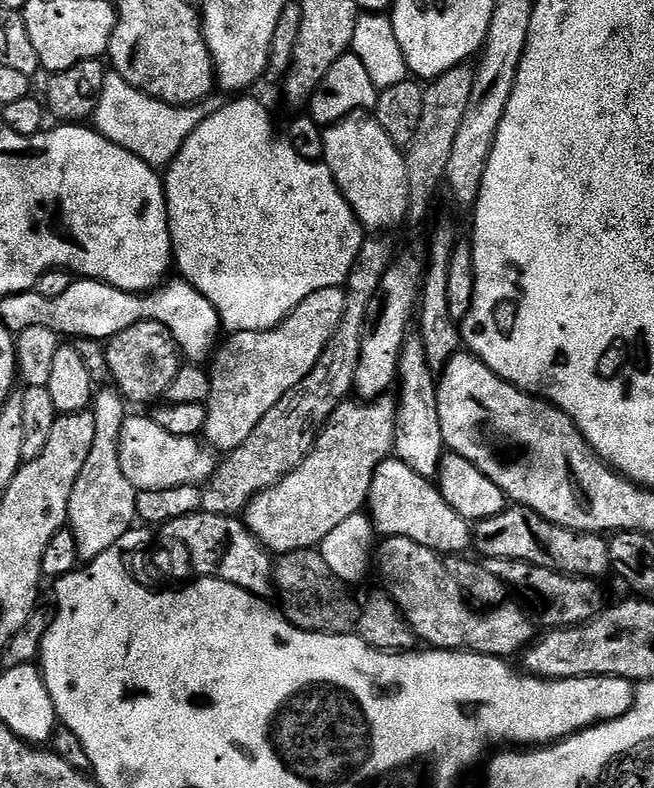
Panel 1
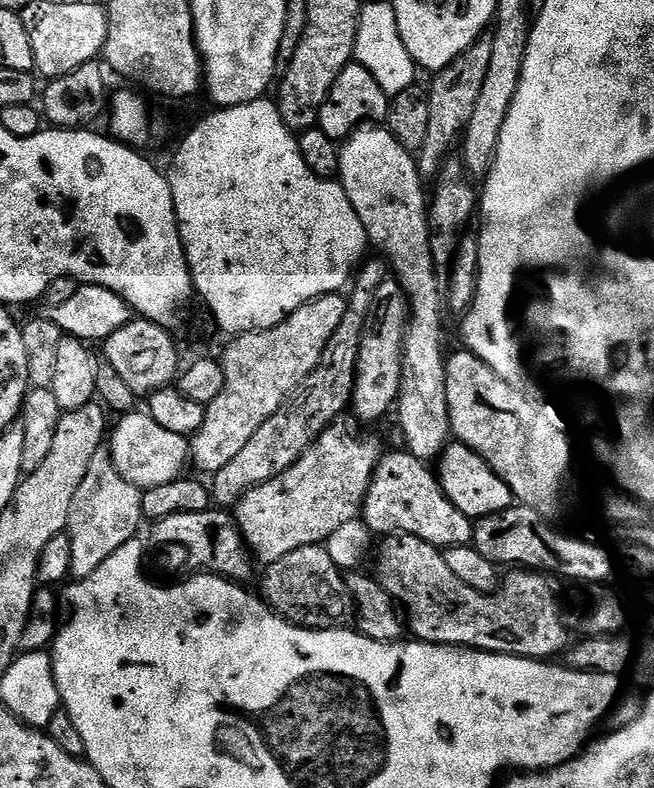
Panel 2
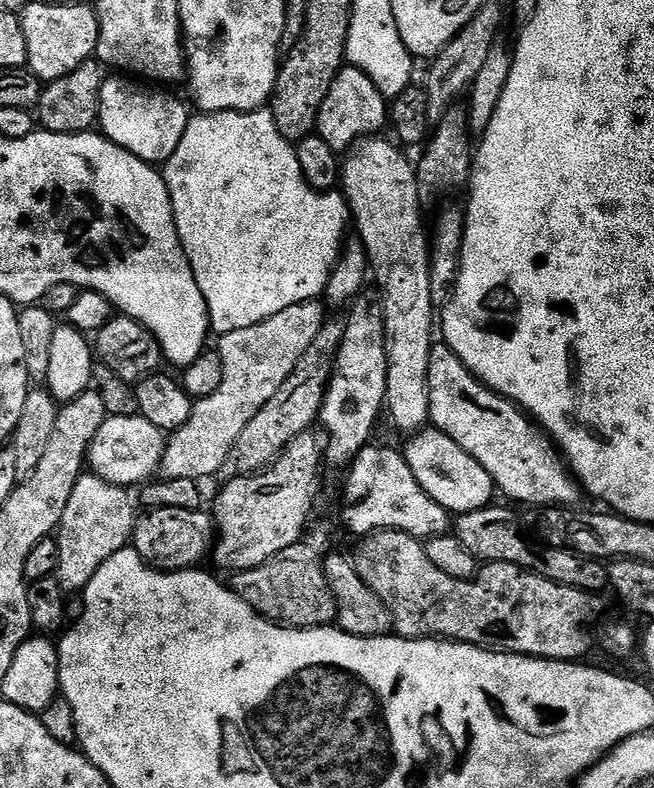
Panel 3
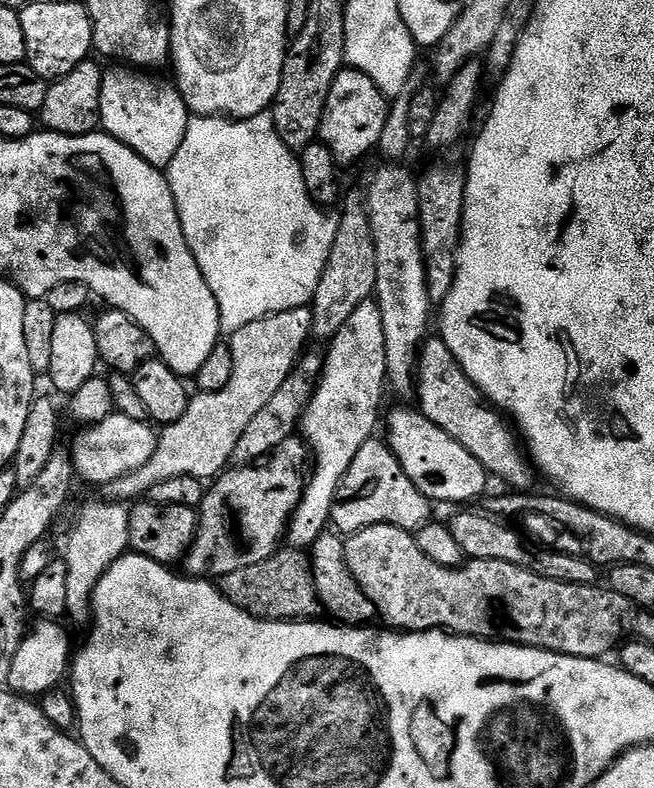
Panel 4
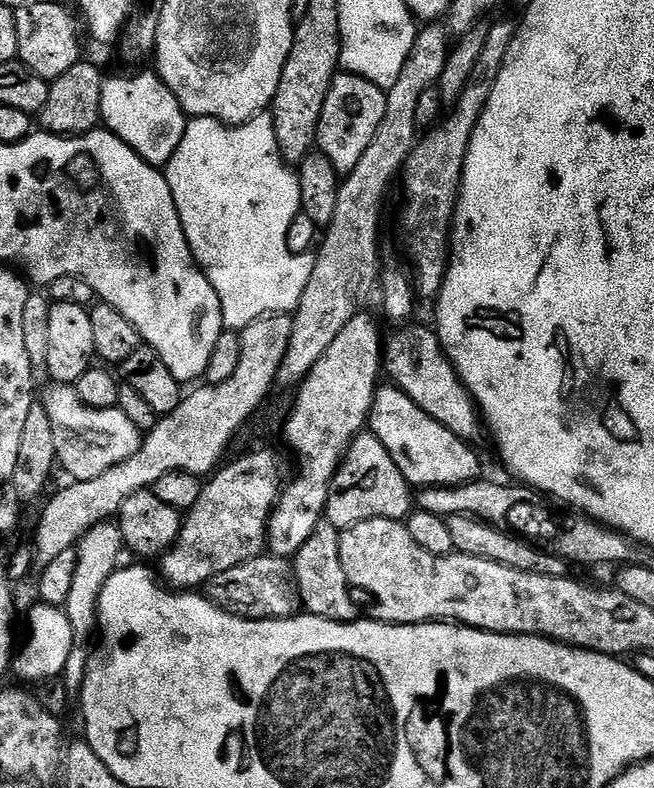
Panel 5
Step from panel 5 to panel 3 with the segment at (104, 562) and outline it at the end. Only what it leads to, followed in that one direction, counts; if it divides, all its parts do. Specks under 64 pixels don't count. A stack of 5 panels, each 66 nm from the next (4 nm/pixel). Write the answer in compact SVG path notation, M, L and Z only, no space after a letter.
M82 474L74 486L74 494L70 494L70 502L66 502L66 510L60 519L60 526L55 533L58 542L58 570L55 577L60 581L60 587L65 593L83 593L85 586L98 574L102 562L114 558L122 549L129 547L132 543L132 531L136 525L138 515L138 504L127 487L119 484L106 482L102 477L95 474Z

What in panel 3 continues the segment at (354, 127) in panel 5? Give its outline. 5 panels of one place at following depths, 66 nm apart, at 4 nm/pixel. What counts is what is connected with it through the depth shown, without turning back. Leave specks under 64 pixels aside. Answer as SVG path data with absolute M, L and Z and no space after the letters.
M345 66L337 72L332 80L330 90L322 102L322 106L316 109L316 130L315 135L322 137L326 144L331 146L337 154L347 153L356 147L362 140L366 140L377 135L380 127L387 125L390 120L390 104L376 88L374 82L363 72L353 66Z

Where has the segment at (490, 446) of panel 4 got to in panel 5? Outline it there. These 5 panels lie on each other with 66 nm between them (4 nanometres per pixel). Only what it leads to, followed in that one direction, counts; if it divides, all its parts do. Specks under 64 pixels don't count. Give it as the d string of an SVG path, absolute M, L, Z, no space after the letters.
M404 326L401 332L396 332L392 337L387 337L386 343L382 348L382 364L386 369L388 376L393 385L399 388L401 392L405 392L413 402L422 410L426 410L426 414L430 414L430 418L434 418L438 422L442 422L442 426L446 426L446 430L450 430L458 438L469 442L475 441L475 436L479 434L480 428L482 432L482 417L477 409L476 403L472 401L472 396L466 390L466 386L460 381L459 374L454 370L454 366L450 362L450 358L444 353L444 347L440 345L439 335L431 327L428 328L408 328L412 326Z

